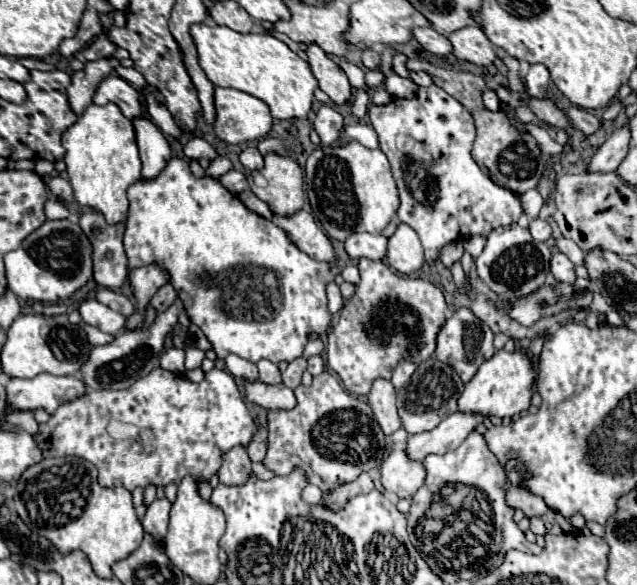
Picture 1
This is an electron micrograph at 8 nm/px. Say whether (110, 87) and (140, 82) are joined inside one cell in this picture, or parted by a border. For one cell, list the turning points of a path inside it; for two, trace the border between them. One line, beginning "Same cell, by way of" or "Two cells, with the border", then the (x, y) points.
Two cells, with the border (114, 73), (140, 91)

